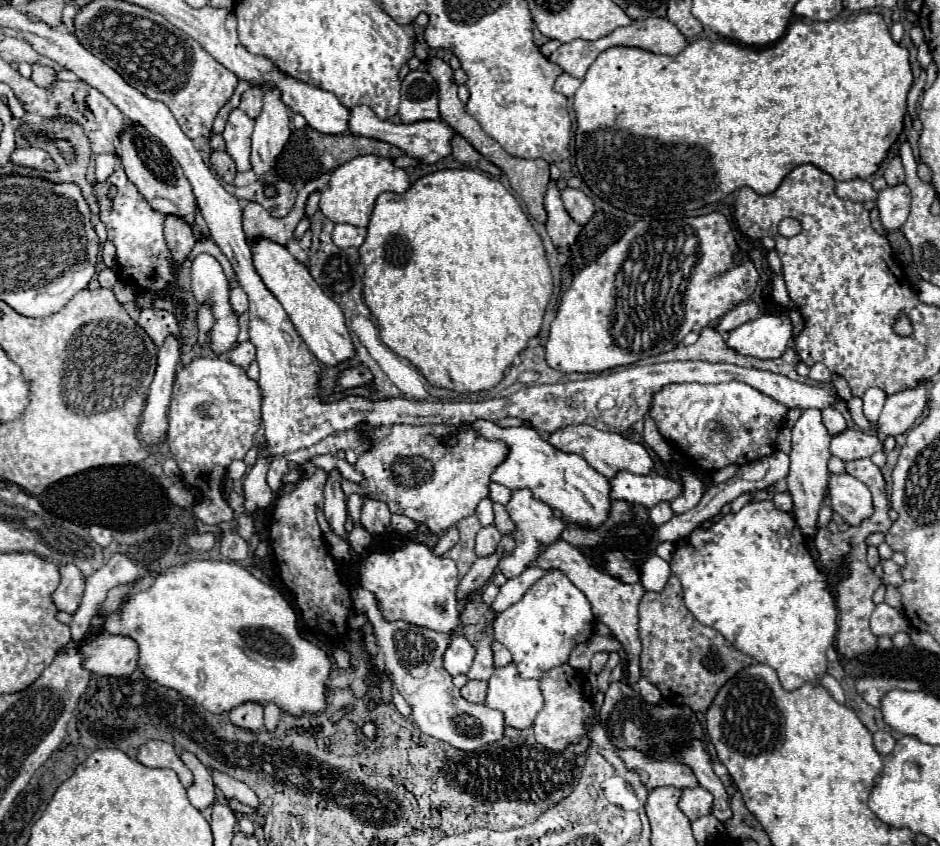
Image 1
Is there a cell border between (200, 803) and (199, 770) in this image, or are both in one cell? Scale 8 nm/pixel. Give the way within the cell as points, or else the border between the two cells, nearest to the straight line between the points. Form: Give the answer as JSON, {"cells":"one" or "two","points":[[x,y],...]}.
{"cells":"one","points":[[206,787]]}

